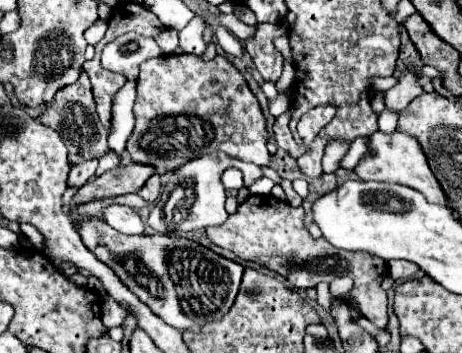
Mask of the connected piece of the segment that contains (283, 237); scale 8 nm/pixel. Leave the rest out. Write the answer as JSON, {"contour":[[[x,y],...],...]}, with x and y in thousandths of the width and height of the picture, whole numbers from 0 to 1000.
{"contour":[[[539,552],[487,637],[448,643],[444,660],[461,694],[504,711],[526,739],[561,745],[613,779],[639,819],[682,813],[690,796],[716,802],[729,785],[755,779],[764,790],[764,819],[738,836],[738,847],[768,853],[786,898],[831,932],[838,924],[838,830],[825,819],[825,796],[838,785],[833,739],[781,711],[725,705],[703,671],[677,677],[656,637],[656,615],[656,586],[630,586],[621,569],[604,569],[591,552]]]}

